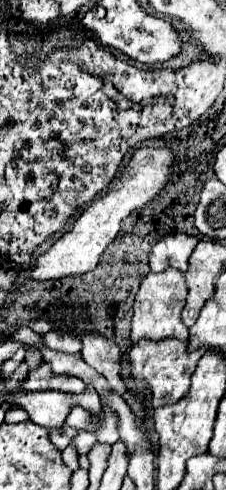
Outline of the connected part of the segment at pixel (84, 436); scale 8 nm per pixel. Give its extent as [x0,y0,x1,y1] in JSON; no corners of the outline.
[73,431,97,455]

